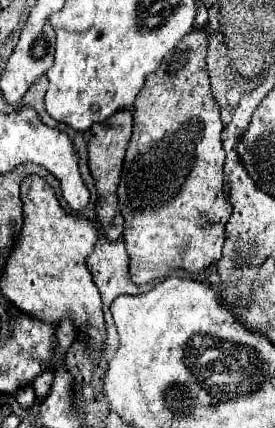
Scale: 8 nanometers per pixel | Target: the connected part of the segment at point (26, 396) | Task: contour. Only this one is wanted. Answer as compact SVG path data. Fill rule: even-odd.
M26 386L24 390L18 390L16 392L16 400L22 408L30 408L34 402L36 402L36 394L34 394L34 388L32 386Z

